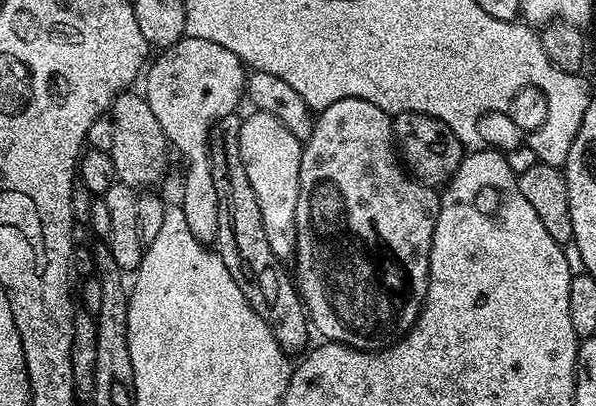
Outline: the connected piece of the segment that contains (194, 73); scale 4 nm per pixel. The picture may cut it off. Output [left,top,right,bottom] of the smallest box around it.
[144,36,248,244]

